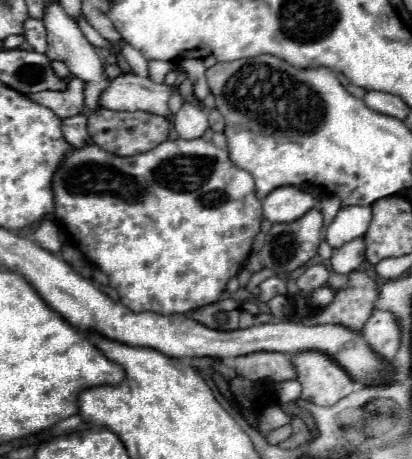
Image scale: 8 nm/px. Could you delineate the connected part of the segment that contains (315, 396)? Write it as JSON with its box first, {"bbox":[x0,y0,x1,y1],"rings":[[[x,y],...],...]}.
{"bbox":[292,352,354,406],"rings":[[[300,352],[292,356],[302,384],[302,398],[318,406],[332,406],[354,392],[352,378],[320,352]]]}

